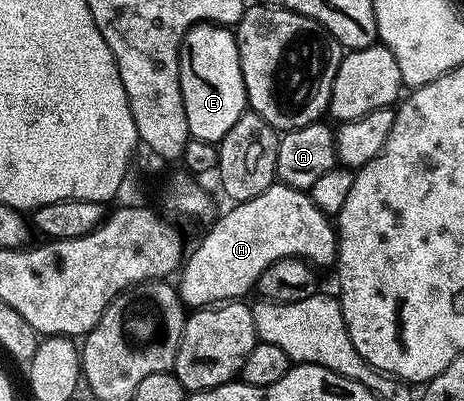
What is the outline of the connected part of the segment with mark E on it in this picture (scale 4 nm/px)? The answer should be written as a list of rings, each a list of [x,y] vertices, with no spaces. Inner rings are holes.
[[[198,22],[187,29],[179,51],[179,81],[193,140],[218,145],[233,128],[233,122],[248,111],[239,47],[230,27],[218,22]]]

